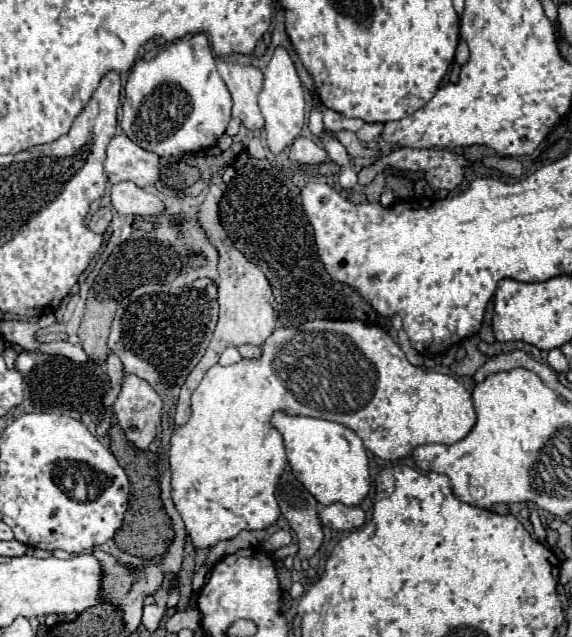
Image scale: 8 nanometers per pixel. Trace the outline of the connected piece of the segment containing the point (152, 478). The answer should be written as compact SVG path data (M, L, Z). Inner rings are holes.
M113 423L109 437L111 437L111 453L117 457L119 465L125 469L125 473L131 481L129 509L125 513L121 531L115 533L115 545L121 551L127 551L141 559L153 559L155 555L165 555L175 533L171 527L171 519L165 513L165 507L159 497L161 489L159 489L159 471L157 471L157 463L155 463L157 455L151 451L141 451L133 443L129 443L123 429L117 423Z

